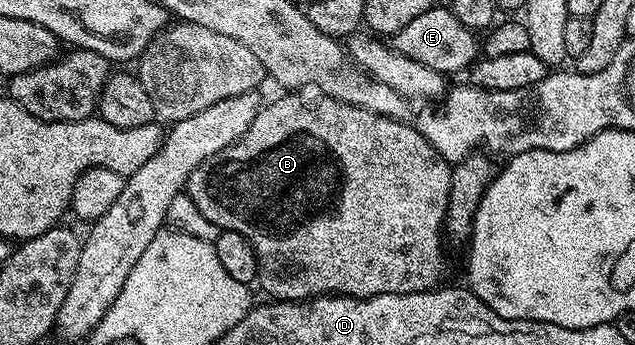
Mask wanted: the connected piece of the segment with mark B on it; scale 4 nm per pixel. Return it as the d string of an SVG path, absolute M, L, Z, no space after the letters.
M283 94L280 100L275 100L272 104L264 103L260 107L257 118L253 118L253 122L249 126L249 130L239 140L235 140L225 150L221 150L217 154L213 154L205 162L201 162L201 166L197 166L197 170L191 172L190 178L187 180L185 195L193 198L193 202L197 202L197 210L201 210L201 214L205 214L205 218L209 218L209 222L213 222L224 232L236 232L245 238L249 238L249 242L253 246L253 250L257 254L257 266L259 267L259 274L257 277L257 284L260 284L265 291L268 292L272 301L278 302L281 300L293 300L302 302L310 300L316 296L355 296L360 300L361 298L369 298L377 294L413 294L414 292L425 292L434 289L440 283L439 275L443 272L443 244L445 245L445 225L447 223L447 207L449 206L449 184L451 182L452 165L447 161L441 159L437 154L437 150L432 144L420 134L418 128L414 123L408 122L406 119L396 118L393 116L382 116L375 114L369 110L365 110L361 106L353 106L346 104L340 100L335 100L331 96L322 94L315 94L312 100L306 100L303 94Z

